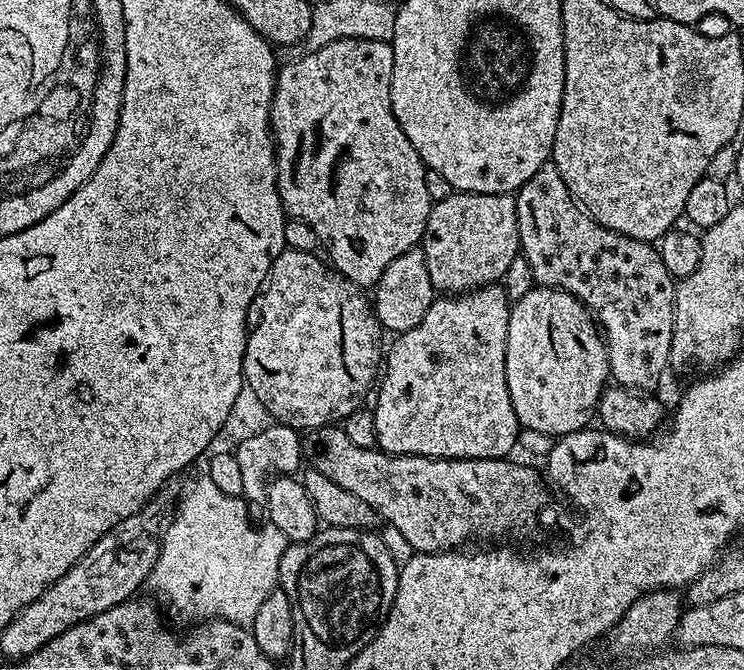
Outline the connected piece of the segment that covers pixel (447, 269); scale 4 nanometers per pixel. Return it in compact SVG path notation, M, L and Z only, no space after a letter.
M453 191L451 196L435 201L430 210L430 218L426 222L422 247L426 266L430 270L430 282L437 293L459 294L503 281L510 262L514 262L520 252L515 195L507 192L478 194Z

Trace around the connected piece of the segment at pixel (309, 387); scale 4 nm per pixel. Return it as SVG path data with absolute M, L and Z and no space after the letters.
M292 246L285 247L278 258L274 258L259 301L260 321L257 324L255 321L249 331L244 351L247 387L262 398L262 406L266 406L275 423L297 430L327 428L343 421L357 406L365 403L364 395L373 391L382 368L382 329L376 323L369 297L368 300L364 297L367 295L360 285L346 279L331 263L321 260L312 252Z

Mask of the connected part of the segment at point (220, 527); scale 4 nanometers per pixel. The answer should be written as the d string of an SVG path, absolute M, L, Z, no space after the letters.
M200 474L200 477L198 477L185 492L182 492L178 503L175 505L174 515L167 521L166 527L163 529L158 562L154 566L152 573L148 575L147 582L149 589L153 588L158 595L164 596L165 602L168 603L169 610L172 611L178 619L192 620L191 622L229 620L231 624L248 626L251 625L254 614L258 614L258 606L262 606L262 602L266 602L266 594L270 594L273 588L277 587L280 578L280 559L284 551L288 549L290 541L282 534L282 530L278 530L277 528L263 526L264 528L256 529L255 526L252 525L251 518L248 517L248 511L250 511L249 505L245 503L241 497L222 494L222 490L218 490L218 486L214 486L214 482L210 482L207 474Z

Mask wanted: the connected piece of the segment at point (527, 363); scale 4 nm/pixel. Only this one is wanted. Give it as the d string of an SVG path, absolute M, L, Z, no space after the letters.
M533 286L521 300L511 305L511 309L504 373L510 402L514 402L514 414L521 428L538 430L553 438L581 432L593 423L600 395L610 380L608 346L601 329L590 319L588 307L562 288Z

